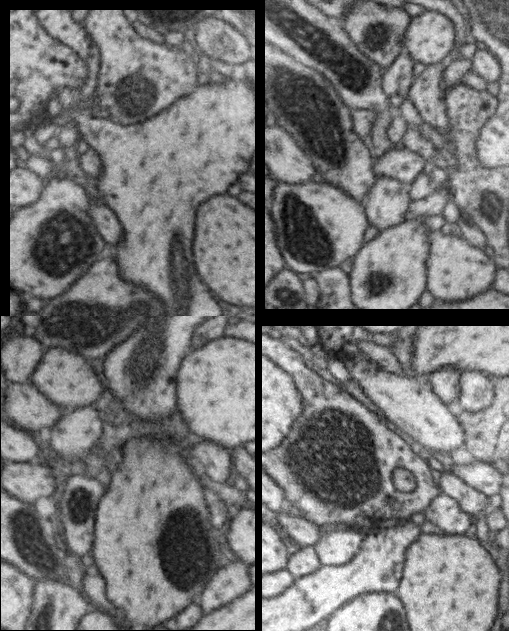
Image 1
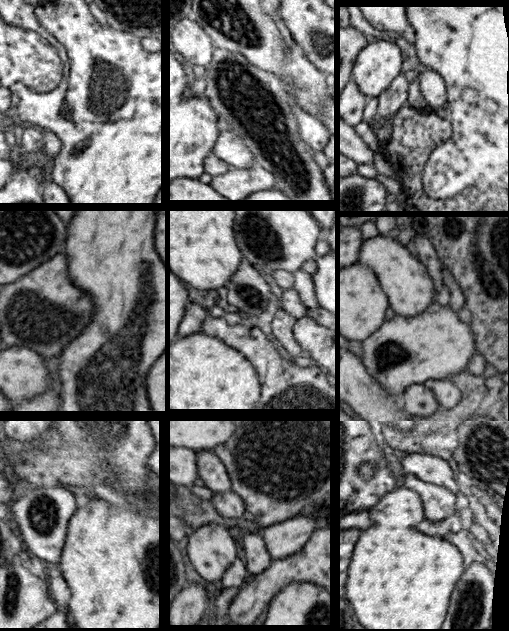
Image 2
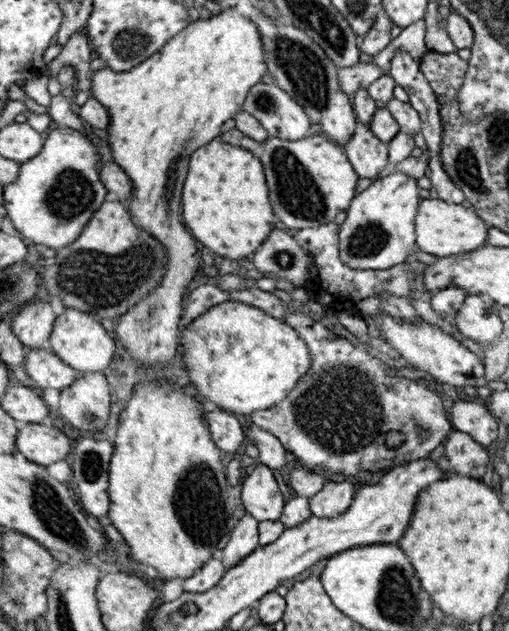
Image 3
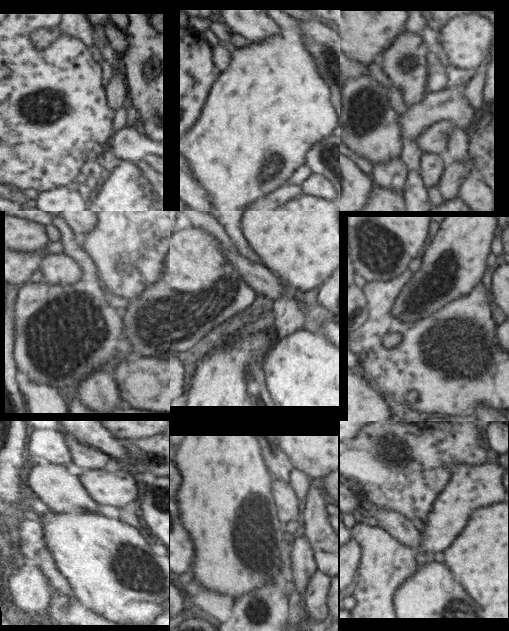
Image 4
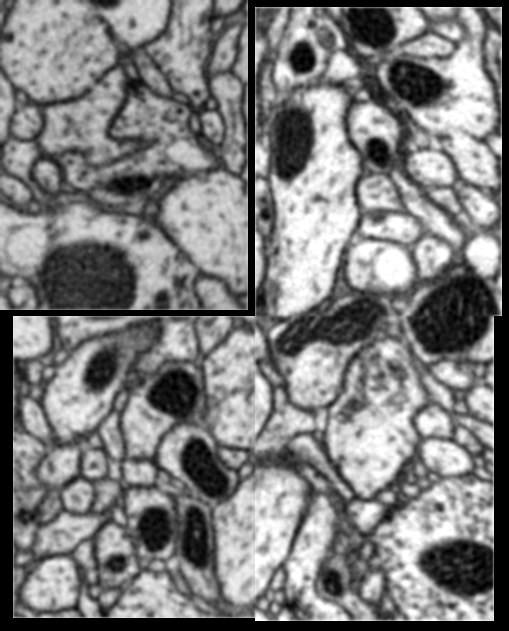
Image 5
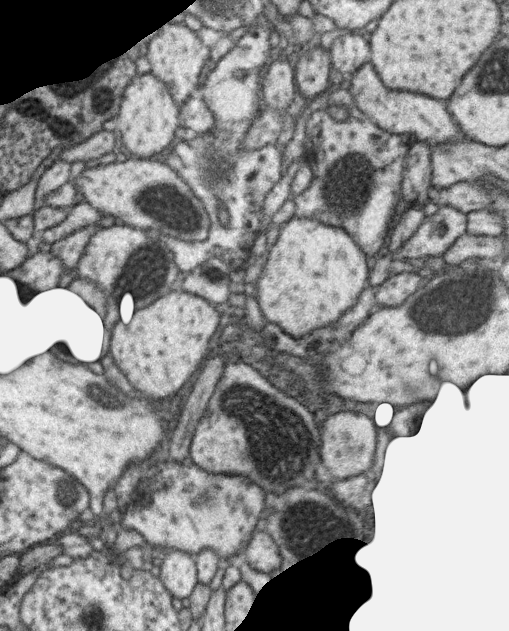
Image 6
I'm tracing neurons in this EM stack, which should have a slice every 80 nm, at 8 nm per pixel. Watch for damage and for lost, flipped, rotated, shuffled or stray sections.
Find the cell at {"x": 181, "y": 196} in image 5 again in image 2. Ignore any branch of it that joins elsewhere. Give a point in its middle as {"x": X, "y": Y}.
{"x": 201, "y": 393}

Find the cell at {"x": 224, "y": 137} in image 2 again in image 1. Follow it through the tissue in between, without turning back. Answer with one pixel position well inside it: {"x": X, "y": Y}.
{"x": 285, "y": 162}

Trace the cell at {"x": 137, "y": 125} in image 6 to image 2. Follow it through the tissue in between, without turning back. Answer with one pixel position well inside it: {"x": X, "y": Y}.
{"x": 408, "y": 290}

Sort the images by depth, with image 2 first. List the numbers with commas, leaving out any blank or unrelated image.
2, 1, 3, 6, 4, 5

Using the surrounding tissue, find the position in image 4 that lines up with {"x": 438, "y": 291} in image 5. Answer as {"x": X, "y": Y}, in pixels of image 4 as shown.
{"x": 94, "y": 368}

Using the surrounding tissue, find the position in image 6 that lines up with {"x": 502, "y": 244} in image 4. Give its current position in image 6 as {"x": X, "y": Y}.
{"x": 109, "y": 145}

